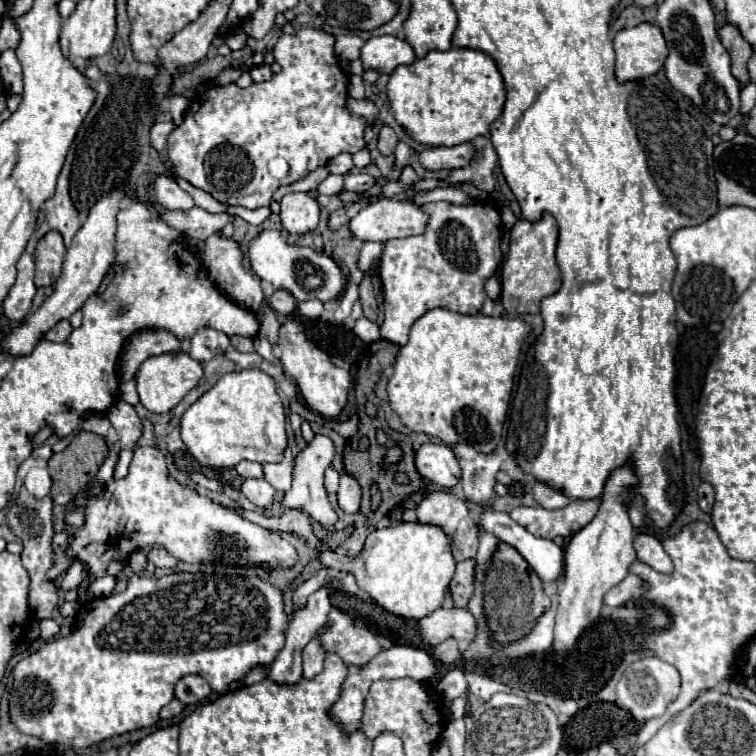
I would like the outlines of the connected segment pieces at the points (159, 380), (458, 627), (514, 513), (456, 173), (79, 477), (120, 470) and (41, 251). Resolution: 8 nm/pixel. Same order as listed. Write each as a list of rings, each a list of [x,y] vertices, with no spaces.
[[[178,351],[178,353],[162,353],[162,355],[154,355],[148,357],[138,375],[136,375],[136,385],[138,385],[138,395],[140,395],[140,403],[150,409],[152,413],[168,413],[170,409],[174,409],[182,397],[196,387],[196,383],[202,377],[202,363],[192,359],[188,353]]]
[[[436,609],[418,621],[416,633],[428,647],[434,647],[450,637],[472,641],[476,633],[476,621],[468,609]]]
[[[600,499],[572,501],[558,511],[546,511],[542,507],[516,507],[510,511],[510,517],[532,535],[544,539],[554,539],[560,535],[568,539],[594,519],[598,507]]]
[[[488,135],[478,137],[472,141],[478,155],[472,159],[472,163],[464,169],[452,169],[446,179],[450,183],[458,183],[458,181],[472,181],[476,187],[484,189],[484,191],[492,191],[494,189],[494,165],[498,161],[496,151],[492,147],[492,141]]]
[[[78,431],[74,435],[74,439],[70,441],[70,445],[64,451],[52,455],[52,459],[48,461],[48,471],[52,477],[50,497],[54,499],[54,503],[68,505],[92,481],[92,477],[96,477],[96,473],[106,457],[108,457],[108,447],[106,447],[104,437],[90,433],[90,431]]]
[[[114,401],[108,411],[106,411],[112,427],[118,431],[120,435],[120,461],[116,465],[114,477],[124,477],[128,473],[128,465],[132,461],[134,455],[134,447],[136,441],[142,435],[142,421],[138,417],[138,413],[134,411],[132,405],[128,405],[126,401]]]
[[[48,231],[36,245],[34,261],[36,261],[36,287],[54,285],[60,277],[64,263],[66,247],[62,235],[58,231]]]

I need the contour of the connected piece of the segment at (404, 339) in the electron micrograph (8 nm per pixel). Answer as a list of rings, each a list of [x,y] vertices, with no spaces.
[[[438,201],[422,205],[422,211],[428,215],[426,231],[416,237],[386,241],[378,265],[384,287],[384,323],[380,327],[380,335],[386,341],[392,341],[400,347],[408,343],[408,331],[414,325],[414,321],[434,307],[444,307],[466,315],[480,313],[480,307],[486,299],[484,283],[496,273],[502,261],[502,251],[500,251],[502,219],[500,211],[492,203],[476,201],[468,205],[454,205],[448,201]]]

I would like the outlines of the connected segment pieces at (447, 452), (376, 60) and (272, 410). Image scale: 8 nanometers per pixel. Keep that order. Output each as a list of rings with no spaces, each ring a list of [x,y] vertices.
[[[426,443],[416,451],[418,473],[440,487],[454,487],[460,481],[460,465],[448,445]]]
[[[394,35],[372,37],[362,47],[362,65],[364,69],[380,69],[380,73],[392,73],[398,65],[414,63],[412,47]]]
[[[260,369],[232,371],[220,377],[220,381],[208,389],[196,403],[192,403],[182,415],[182,441],[188,451],[208,467],[236,467],[240,461],[278,463],[286,449],[286,413],[282,399],[276,393],[276,381]]]

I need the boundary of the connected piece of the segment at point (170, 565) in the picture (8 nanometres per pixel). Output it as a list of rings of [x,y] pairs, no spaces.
[[[162,547],[152,549],[148,553],[148,561],[154,563],[156,567],[160,567],[160,569],[176,569],[176,565],[178,565],[178,561],[172,555],[168,555],[166,551],[162,551]]]

